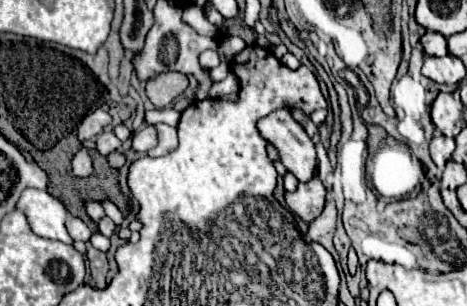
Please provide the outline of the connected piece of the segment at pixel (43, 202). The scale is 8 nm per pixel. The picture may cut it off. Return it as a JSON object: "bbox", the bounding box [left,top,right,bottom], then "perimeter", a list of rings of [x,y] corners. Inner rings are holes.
{"bbox":[16,188,72,244],"perimeter":[[[26,188],[20,194],[16,208],[22,210],[22,214],[26,214],[26,220],[30,222],[34,234],[72,244],[72,238],[64,228],[68,212],[64,204],[58,198],[52,198],[46,190]]]}

